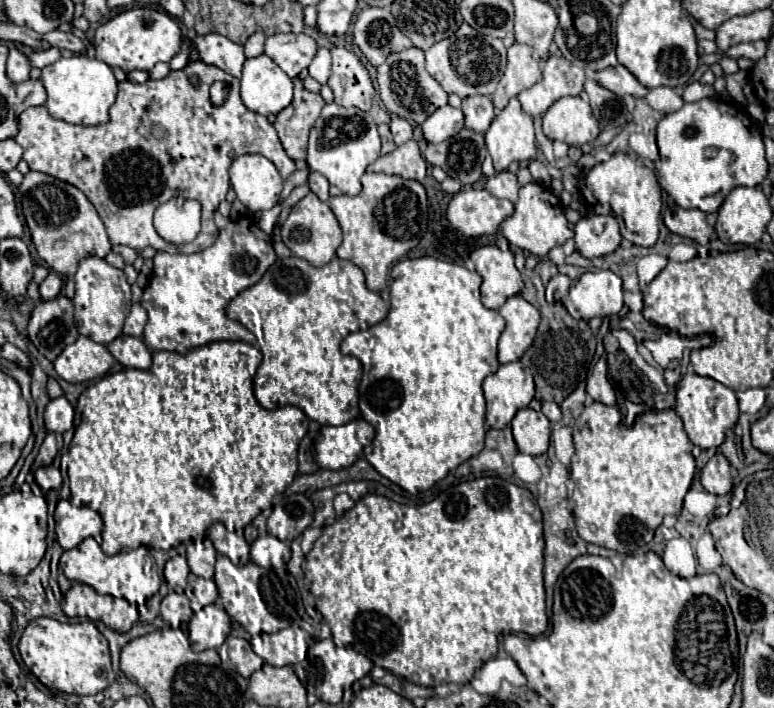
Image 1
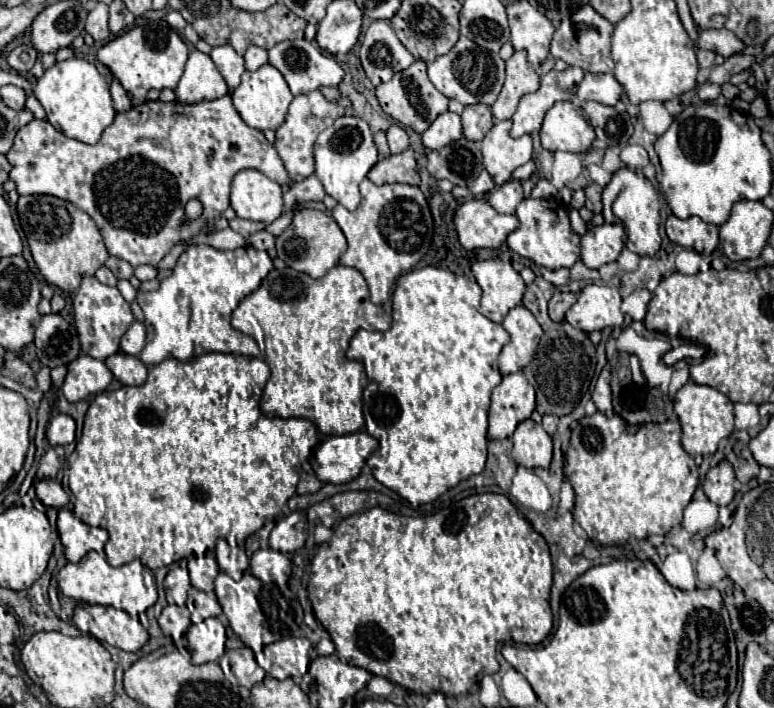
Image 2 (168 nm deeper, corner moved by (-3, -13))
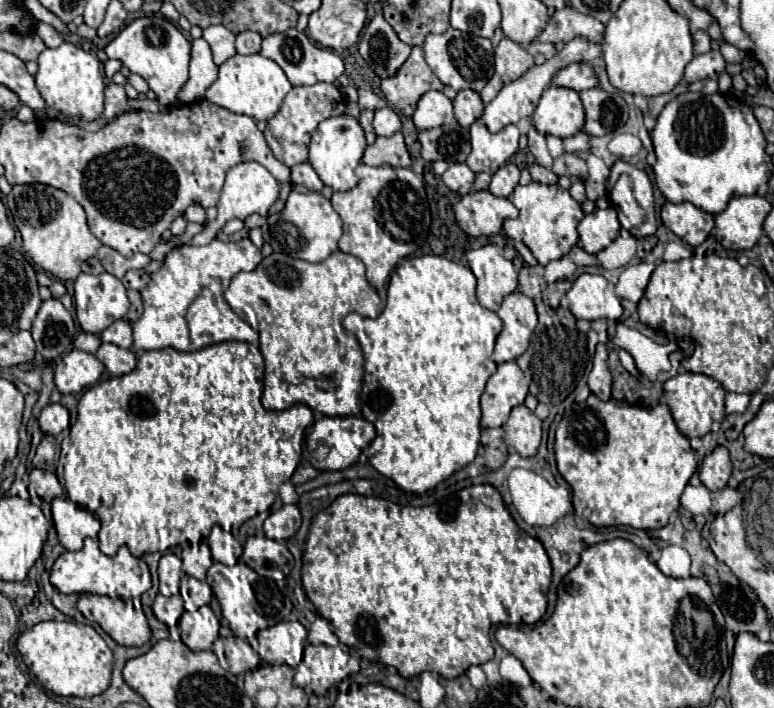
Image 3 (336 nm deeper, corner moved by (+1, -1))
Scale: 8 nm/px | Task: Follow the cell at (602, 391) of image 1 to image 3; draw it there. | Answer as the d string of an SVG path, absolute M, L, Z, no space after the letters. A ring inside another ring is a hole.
M603 343L597 345L597 353L593 357L593 371L589 375L589 389L601 401L611 399L611 373L607 369L607 347Z

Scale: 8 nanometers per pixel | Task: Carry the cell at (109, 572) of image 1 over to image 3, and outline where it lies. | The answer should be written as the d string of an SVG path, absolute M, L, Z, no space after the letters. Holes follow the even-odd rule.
M89 537L85 539L83 549L65 551L57 557L51 569L51 583L61 593L97 593L97 595L119 597L119 599L139 597L152 587L149 567L142 558L133 557L125 547L121 547L117 555L109 557L101 553L97 543Z

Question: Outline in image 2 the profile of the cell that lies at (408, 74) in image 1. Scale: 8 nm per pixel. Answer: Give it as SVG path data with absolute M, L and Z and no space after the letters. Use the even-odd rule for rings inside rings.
M415 61L409 69L395 73L391 81L381 83L377 87L377 99L387 115L391 115L401 125L407 125L415 129L417 133L423 133L443 111L447 111L449 99L435 89L435 85L427 77L427 67L423 61Z

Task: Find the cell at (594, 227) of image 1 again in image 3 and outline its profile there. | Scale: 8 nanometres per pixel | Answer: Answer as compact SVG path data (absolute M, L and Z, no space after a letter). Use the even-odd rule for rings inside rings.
M613 207L595 209L593 213L585 215L579 223L579 239L587 253L599 253L605 249L617 235L619 235L619 221L617 211Z

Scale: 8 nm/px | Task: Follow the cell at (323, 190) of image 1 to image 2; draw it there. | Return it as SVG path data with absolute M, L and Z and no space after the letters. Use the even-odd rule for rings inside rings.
M311 175L299 183L293 183L293 187L283 195L284 213L287 213L293 207L295 201L323 201L325 189L321 181Z

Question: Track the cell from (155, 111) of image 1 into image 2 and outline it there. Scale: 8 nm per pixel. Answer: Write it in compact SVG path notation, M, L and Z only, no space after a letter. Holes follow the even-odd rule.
M229 95L197 105L185 105L179 101L147 101L125 113L117 113L113 125L105 129L103 137L95 145L69 139L47 121L35 121L35 131L17 133L17 147L11 147L5 157L11 163L9 179L15 181L19 195L53 195L83 209L99 227L107 251L133 267L145 263L157 265L175 243L197 235L205 221L221 217L229 207L229 183L239 171L257 169L279 185L293 185L275 147L259 129L241 121ZM189 199L201 201L203 215L195 221L183 223L185 203Z

